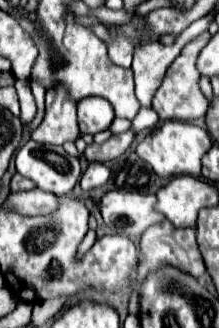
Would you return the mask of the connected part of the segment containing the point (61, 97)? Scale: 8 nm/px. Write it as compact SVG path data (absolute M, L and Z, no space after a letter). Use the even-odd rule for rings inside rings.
M51 86L45 96L45 118L39 128L31 134L33 140L43 144L75 142L79 138L77 128L77 102L71 102L67 88Z

